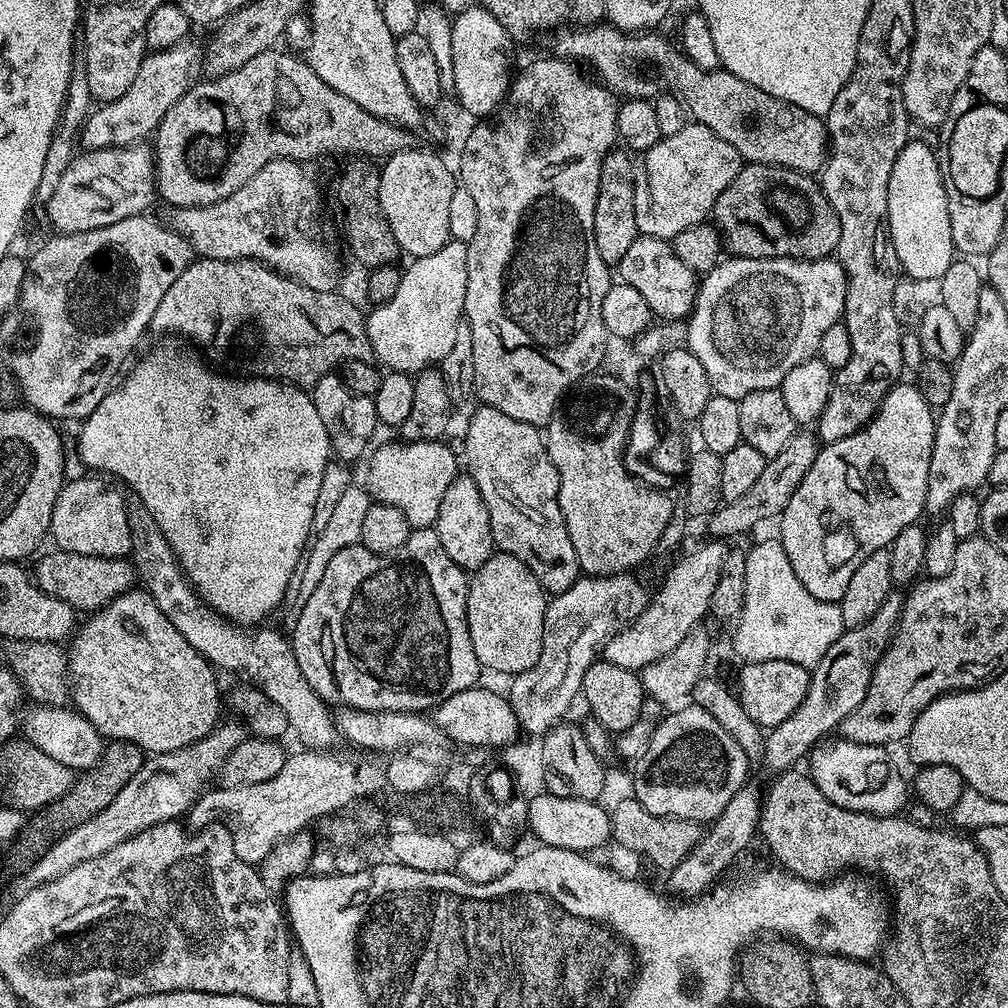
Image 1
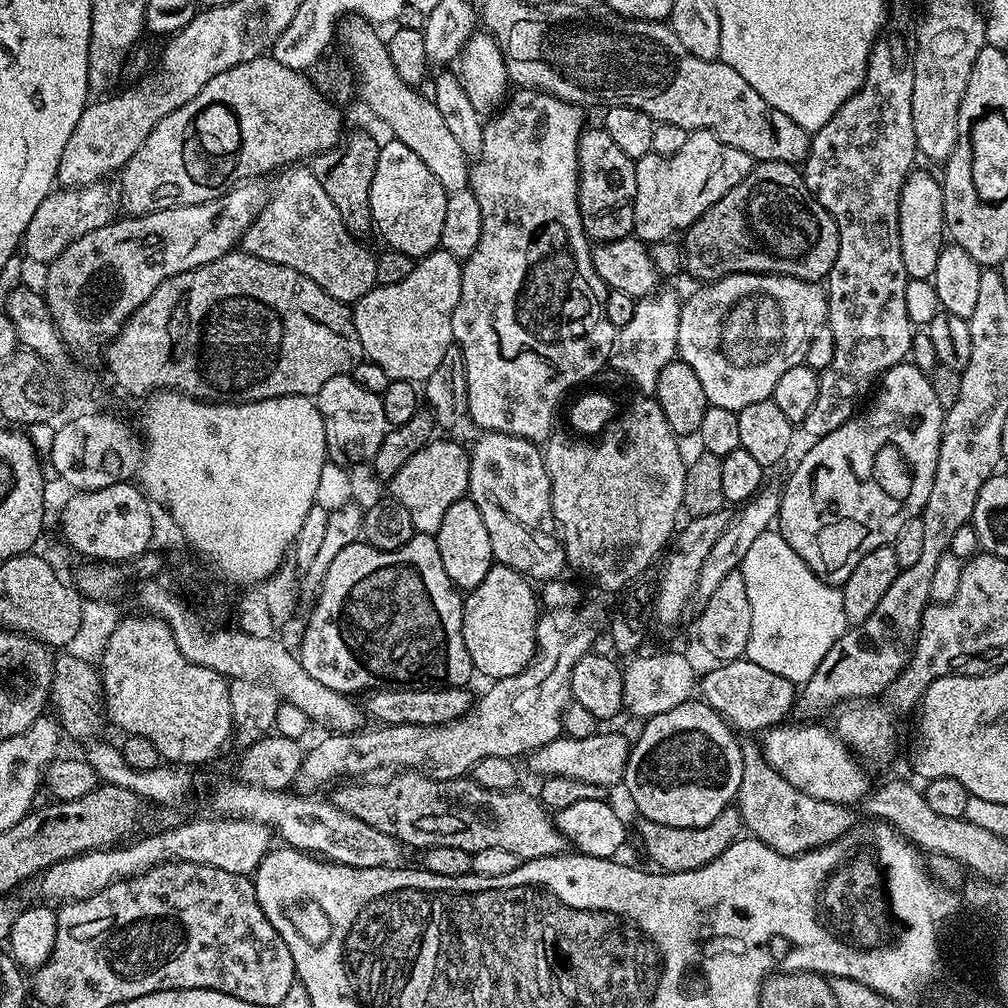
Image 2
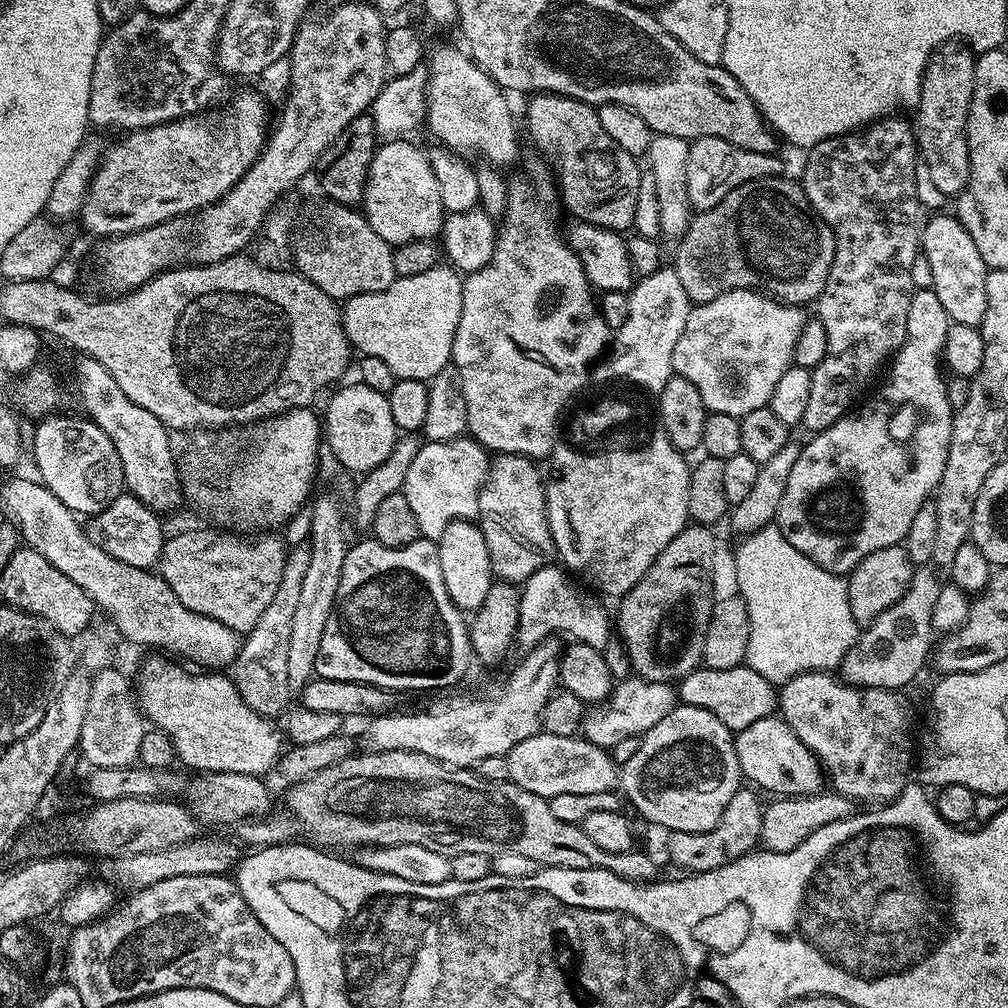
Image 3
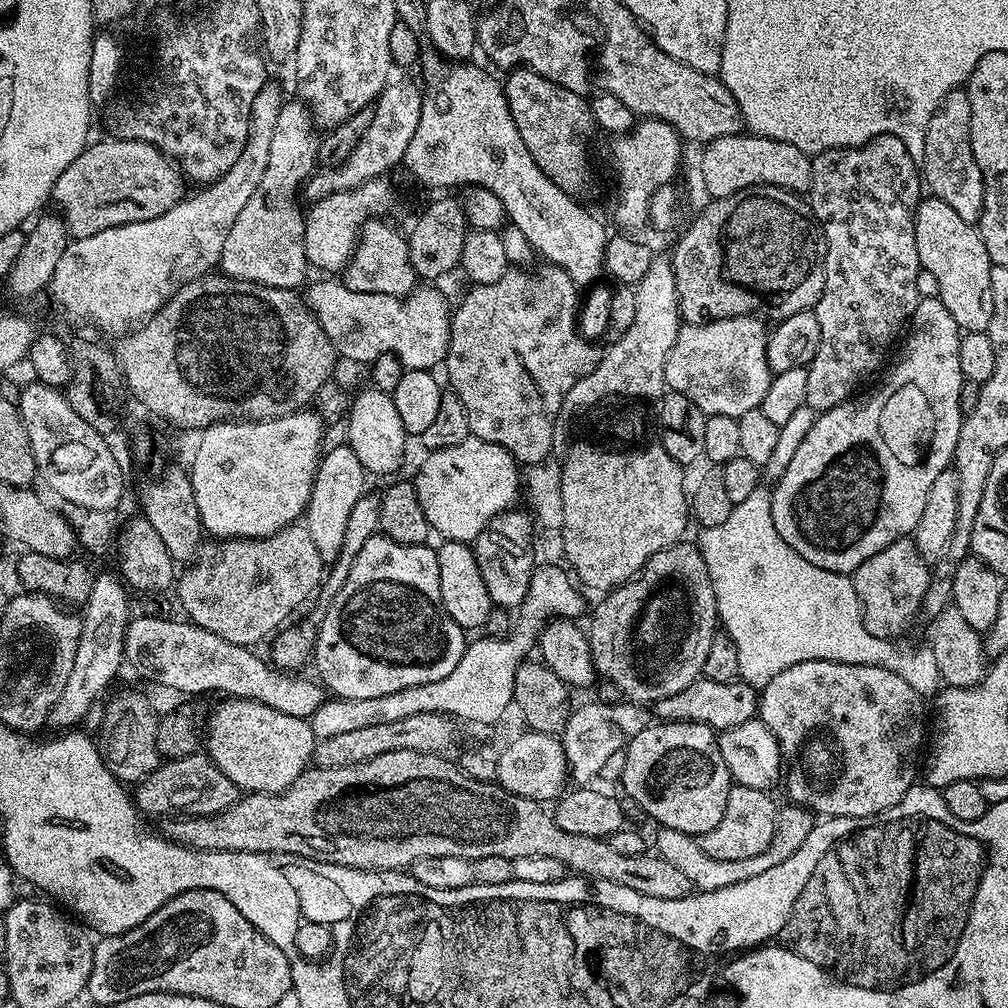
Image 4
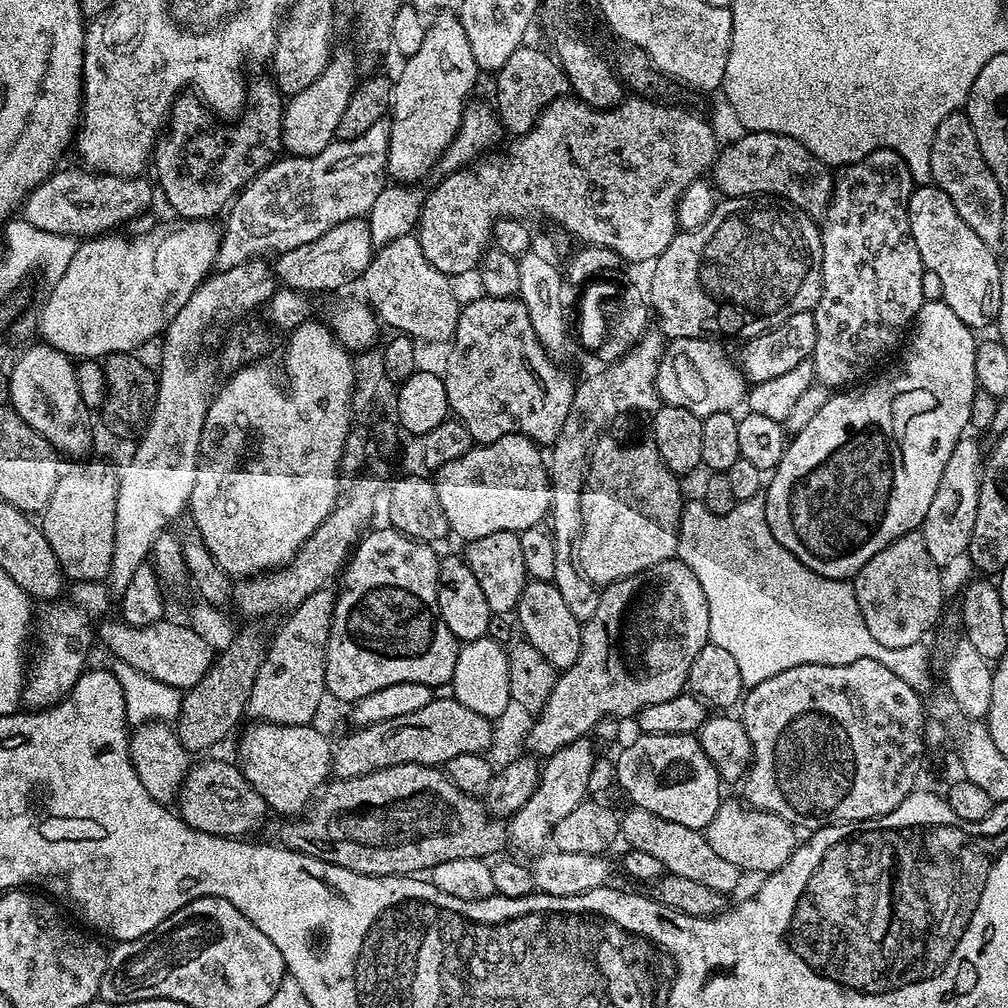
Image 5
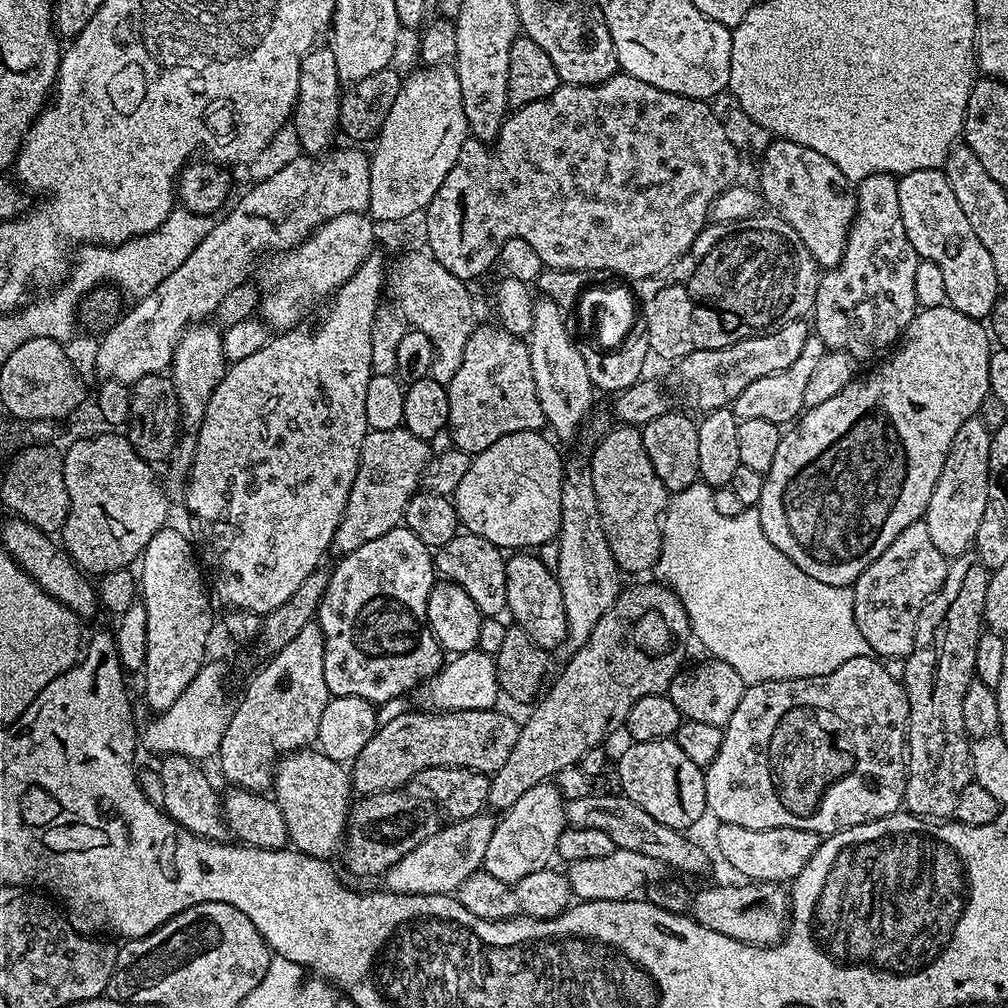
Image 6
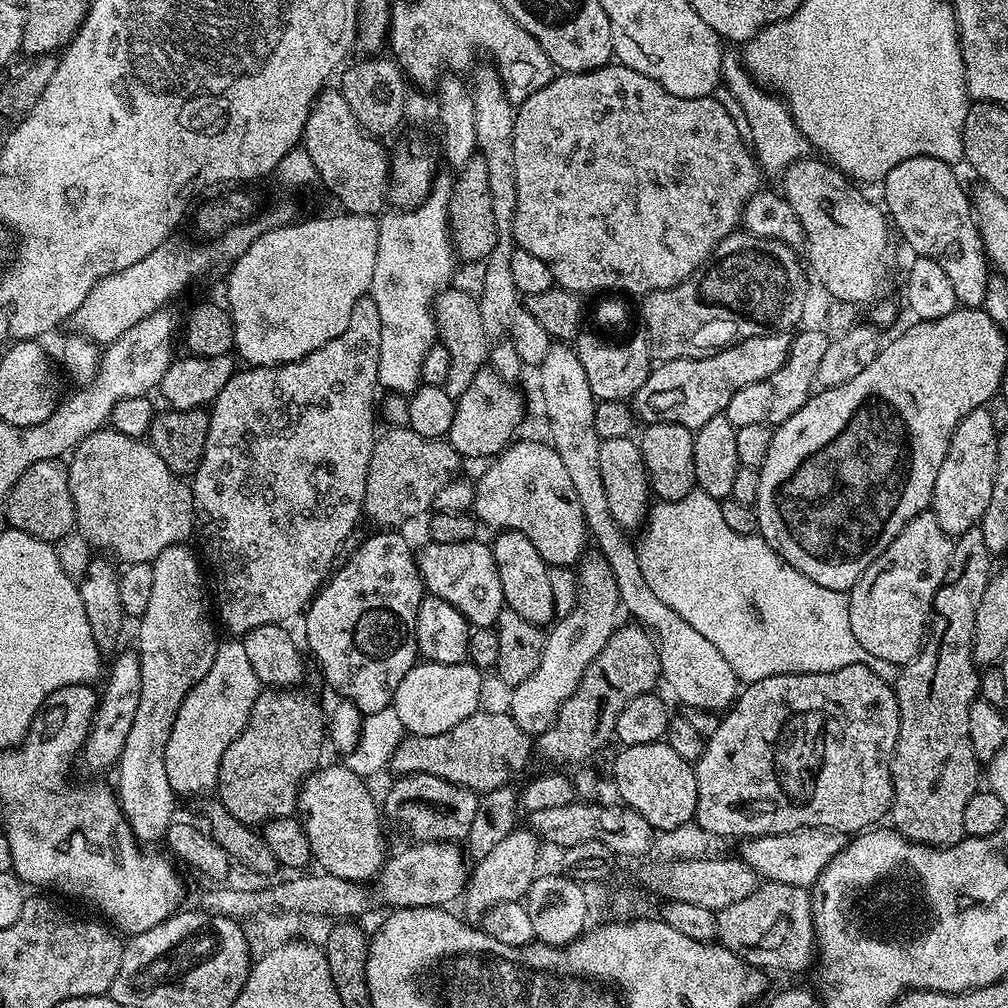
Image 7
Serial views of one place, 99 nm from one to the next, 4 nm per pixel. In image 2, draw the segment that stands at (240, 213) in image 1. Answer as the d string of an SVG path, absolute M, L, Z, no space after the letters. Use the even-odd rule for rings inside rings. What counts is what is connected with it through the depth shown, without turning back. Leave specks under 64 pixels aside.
M308 166L289 167L277 182L276 189L271 189L263 210L246 230L243 251L275 264L290 266L298 270L298 274L306 274L306 278L318 282L330 298L338 298L349 306L355 305L377 287L377 253L372 253L360 241L363 239L357 238L346 222L342 222L338 206L334 206L326 190L322 190L322 182L315 171L304 167Z

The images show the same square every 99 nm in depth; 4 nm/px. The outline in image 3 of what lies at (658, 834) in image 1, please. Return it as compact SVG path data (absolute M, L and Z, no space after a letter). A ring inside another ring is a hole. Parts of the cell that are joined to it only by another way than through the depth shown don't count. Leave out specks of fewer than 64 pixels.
M742 786L730 798L722 818L710 830L705 832L674 832L667 838L668 856L684 868L685 873L709 872L726 866L731 860L737 860L739 856L753 851L761 843L760 832L764 828L765 805L760 805L761 797L751 787Z

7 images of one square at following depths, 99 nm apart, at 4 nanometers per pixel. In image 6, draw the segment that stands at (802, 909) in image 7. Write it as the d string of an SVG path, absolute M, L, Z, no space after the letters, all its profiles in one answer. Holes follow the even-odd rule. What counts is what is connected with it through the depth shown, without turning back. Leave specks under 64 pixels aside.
M736 882L720 884L717 888L704 888L690 900L690 915L696 923L714 930L714 934L726 934L738 942L771 946L783 937L790 920L790 896L779 884Z

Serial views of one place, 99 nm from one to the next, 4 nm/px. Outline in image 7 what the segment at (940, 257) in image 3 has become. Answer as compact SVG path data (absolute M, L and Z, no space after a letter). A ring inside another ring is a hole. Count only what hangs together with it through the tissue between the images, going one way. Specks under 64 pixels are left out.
M906 158L906 162L898 162L882 181L882 204L899 239L904 239L916 256L934 258L934 262L946 270L954 286L957 305L979 308L986 298L990 261L984 254L969 193L964 193L956 171L953 165L938 158Z

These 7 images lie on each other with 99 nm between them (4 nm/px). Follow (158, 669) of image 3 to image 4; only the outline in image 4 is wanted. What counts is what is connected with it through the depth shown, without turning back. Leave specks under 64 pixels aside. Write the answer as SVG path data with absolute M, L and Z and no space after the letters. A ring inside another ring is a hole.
M239 698L221 699L216 712L208 716L208 736L206 732L206 755L210 757L234 782L237 789L250 792L281 792L286 790L312 764L312 752L316 749L318 739L312 732L309 721L302 716L282 714L270 706L257 700L241 700Z

